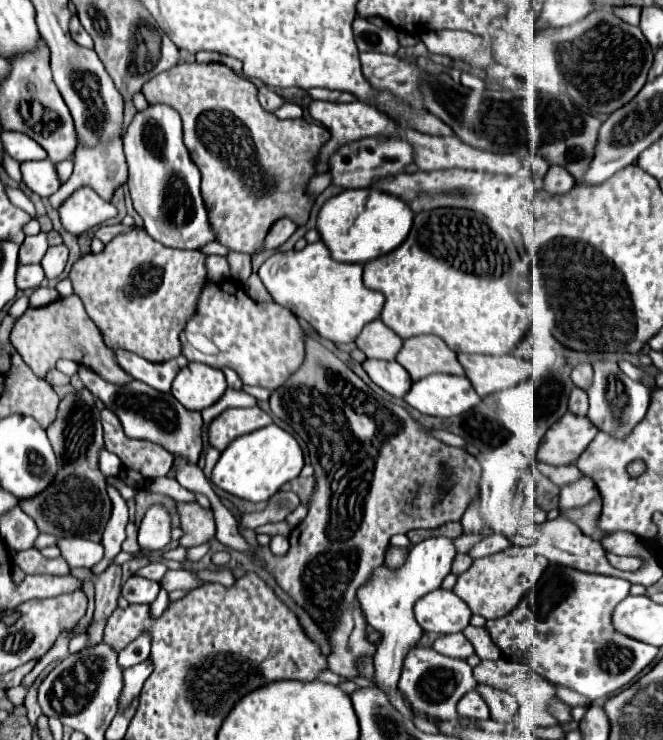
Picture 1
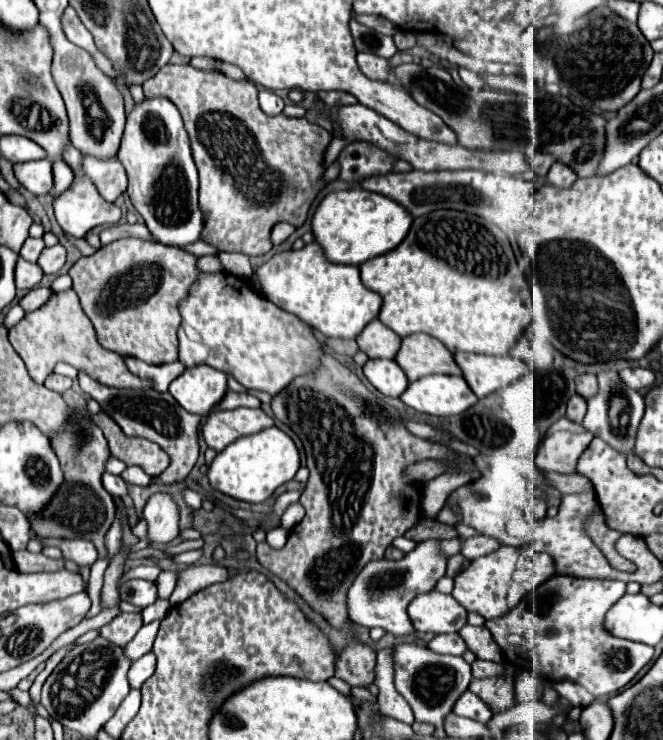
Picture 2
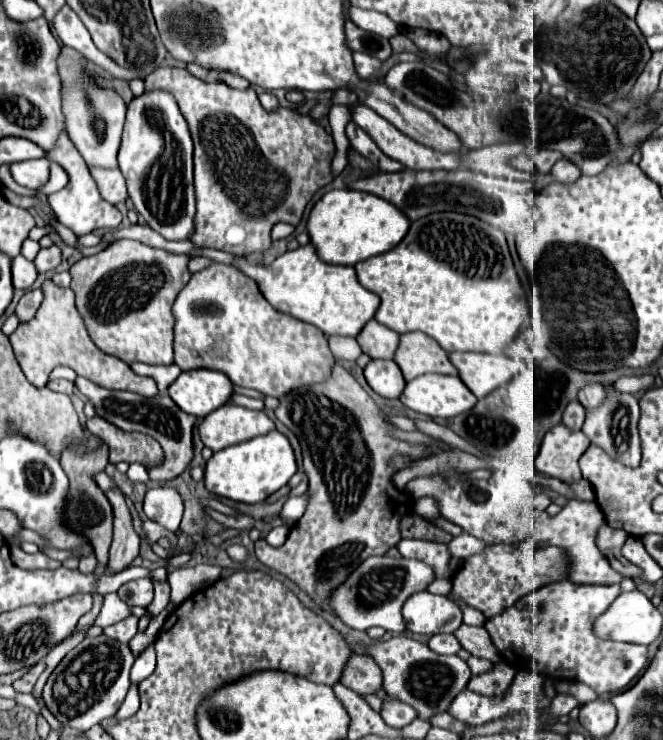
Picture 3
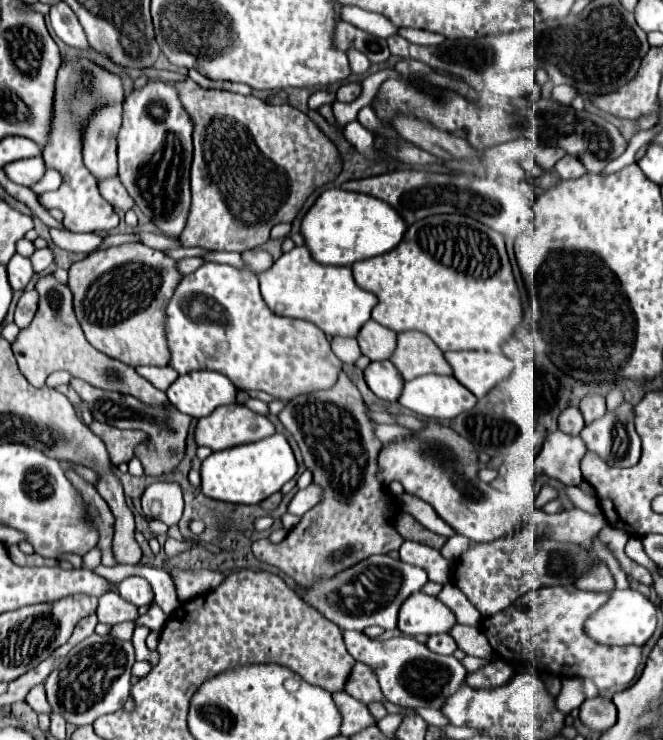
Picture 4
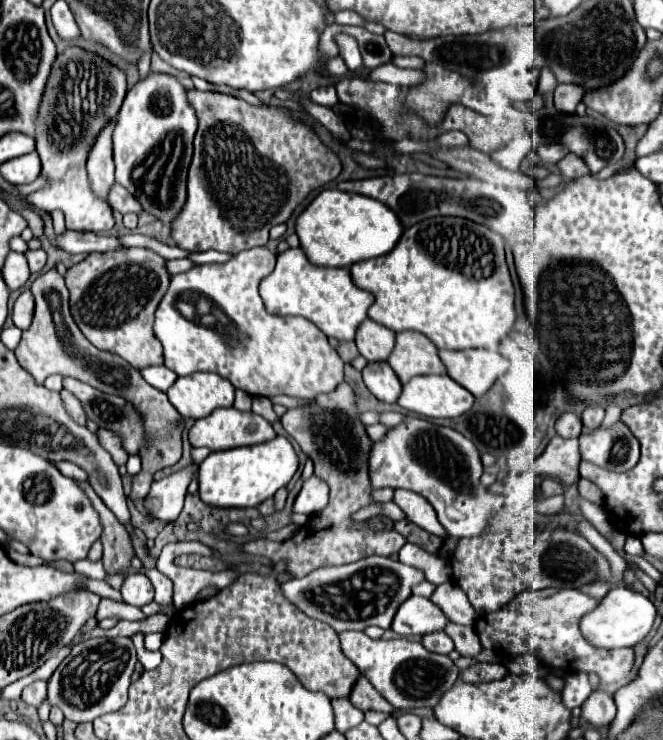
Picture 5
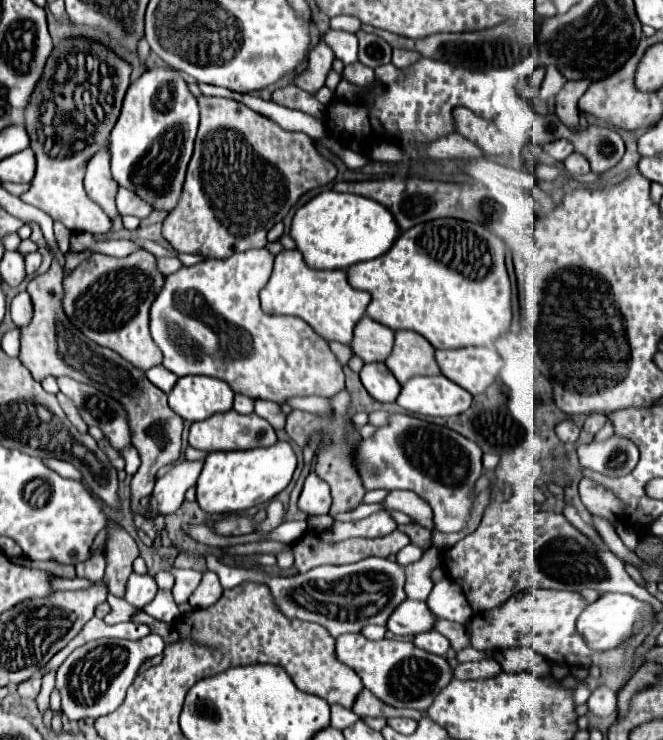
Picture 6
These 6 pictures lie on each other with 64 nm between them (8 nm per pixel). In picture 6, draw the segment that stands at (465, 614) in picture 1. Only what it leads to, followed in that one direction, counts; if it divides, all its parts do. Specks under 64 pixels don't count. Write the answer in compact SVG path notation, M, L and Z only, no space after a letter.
M404 600L404 604L400 604L400 608L388 618L386 628L396 636L416 636L428 632L434 626L434 618L436 616L426 602Z

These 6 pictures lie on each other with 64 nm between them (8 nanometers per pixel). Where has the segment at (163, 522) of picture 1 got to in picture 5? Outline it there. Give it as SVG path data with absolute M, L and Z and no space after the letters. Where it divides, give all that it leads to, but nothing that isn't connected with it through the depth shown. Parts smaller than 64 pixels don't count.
M190 464L152 484L150 494L144 500L148 514L164 522L174 522L184 506L186 488L198 472L198 464Z

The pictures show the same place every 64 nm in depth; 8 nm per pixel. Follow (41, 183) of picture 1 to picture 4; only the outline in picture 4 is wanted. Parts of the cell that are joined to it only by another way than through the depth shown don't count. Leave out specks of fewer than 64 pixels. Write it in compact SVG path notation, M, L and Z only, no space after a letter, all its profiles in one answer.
M34 156L34 158L28 158L28 160L12 162L12 164L4 166L2 170L6 172L6 176L12 182L16 182L20 186L32 186L46 172L46 166L44 166L44 160L40 156Z

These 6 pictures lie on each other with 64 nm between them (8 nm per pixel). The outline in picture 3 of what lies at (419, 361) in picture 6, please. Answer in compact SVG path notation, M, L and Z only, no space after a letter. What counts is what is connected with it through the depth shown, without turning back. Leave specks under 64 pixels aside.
M410 332L410 334L402 334L400 336L400 346L394 354L394 362L400 366L402 374L406 380L414 380L422 374L430 374L430 372L436 372L436 374L450 374L450 376L456 376L458 370L452 366L452 362L448 360L448 354L436 344L436 340L432 340L428 334L424 332Z

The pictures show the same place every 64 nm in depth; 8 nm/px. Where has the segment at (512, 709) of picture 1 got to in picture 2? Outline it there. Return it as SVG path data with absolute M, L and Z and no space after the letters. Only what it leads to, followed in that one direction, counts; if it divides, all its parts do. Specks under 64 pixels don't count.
M494 676L494 678L472 680L468 690L478 694L482 700L486 700L494 712L502 712L502 710L508 710L514 706L512 676Z

